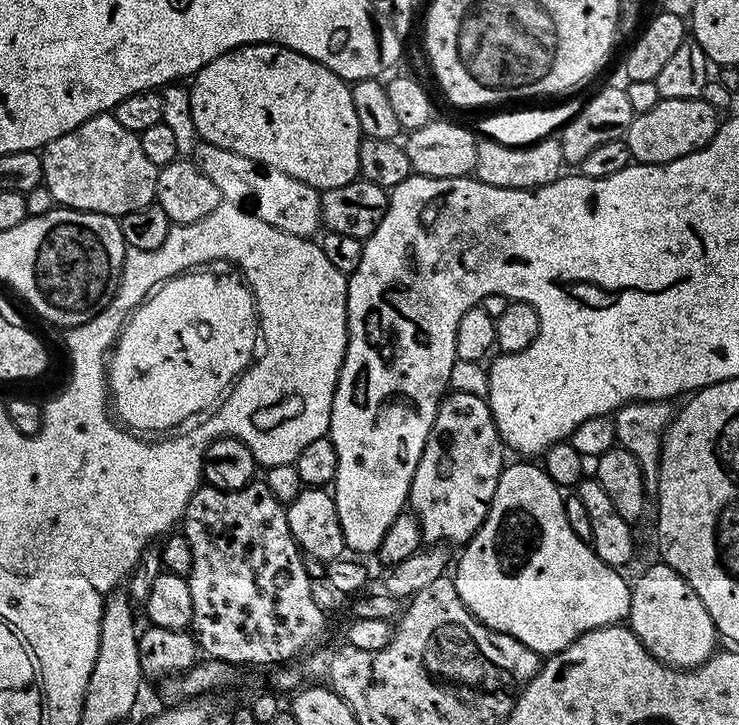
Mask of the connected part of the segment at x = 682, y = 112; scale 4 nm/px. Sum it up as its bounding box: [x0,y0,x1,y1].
[626,99,718,166]

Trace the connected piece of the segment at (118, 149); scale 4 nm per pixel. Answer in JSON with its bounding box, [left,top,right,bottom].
[43,114,160,218]

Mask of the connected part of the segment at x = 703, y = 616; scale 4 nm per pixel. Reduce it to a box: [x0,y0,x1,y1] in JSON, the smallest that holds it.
[630,567,717,670]

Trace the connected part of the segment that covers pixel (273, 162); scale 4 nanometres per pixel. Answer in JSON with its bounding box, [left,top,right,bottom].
[192,44,362,190]

